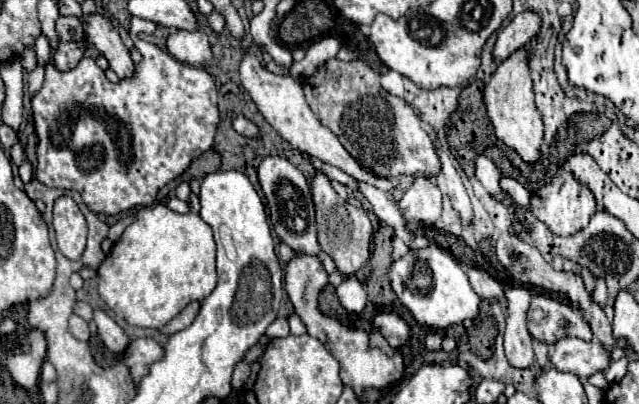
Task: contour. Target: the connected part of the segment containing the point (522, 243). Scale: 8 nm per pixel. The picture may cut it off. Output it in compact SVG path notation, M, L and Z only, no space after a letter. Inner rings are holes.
M503 231L503 233L499 235L495 251L497 251L499 261L501 261L507 269L511 269L513 273L521 275L521 277L523 277L525 281L529 281L531 285L541 287L541 289L547 289L547 291L553 291L553 293L561 293L561 295L565 295L565 297L569 299L569 303L571 303L573 307L577 307L577 309L581 311L581 315L589 321L589 325L591 325L591 329L593 329L593 335L595 335L595 337L597 337L605 347L611 347L611 345L623 345L623 341L617 341L617 339L611 335L611 321L607 319L605 311L603 311L603 309L593 301L593 297L591 297L591 293L585 289L583 277L581 277L579 273L571 273L571 271L557 271L557 269L553 269L553 267L551 267L551 265L541 257L541 253L539 253L533 245L529 245L525 239L515 237L511 231ZM513 251L521 255L517 263L515 263L515 261L513 261L513 257L511 257L511 253L513 253Z

